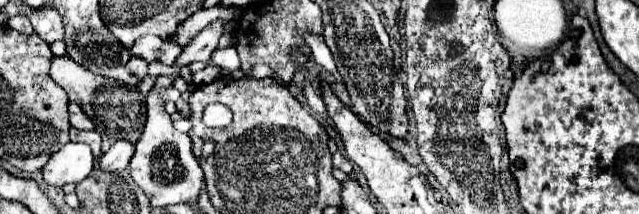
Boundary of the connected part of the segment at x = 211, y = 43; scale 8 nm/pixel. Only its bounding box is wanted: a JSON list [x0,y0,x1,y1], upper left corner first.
[176,20,224,68]

